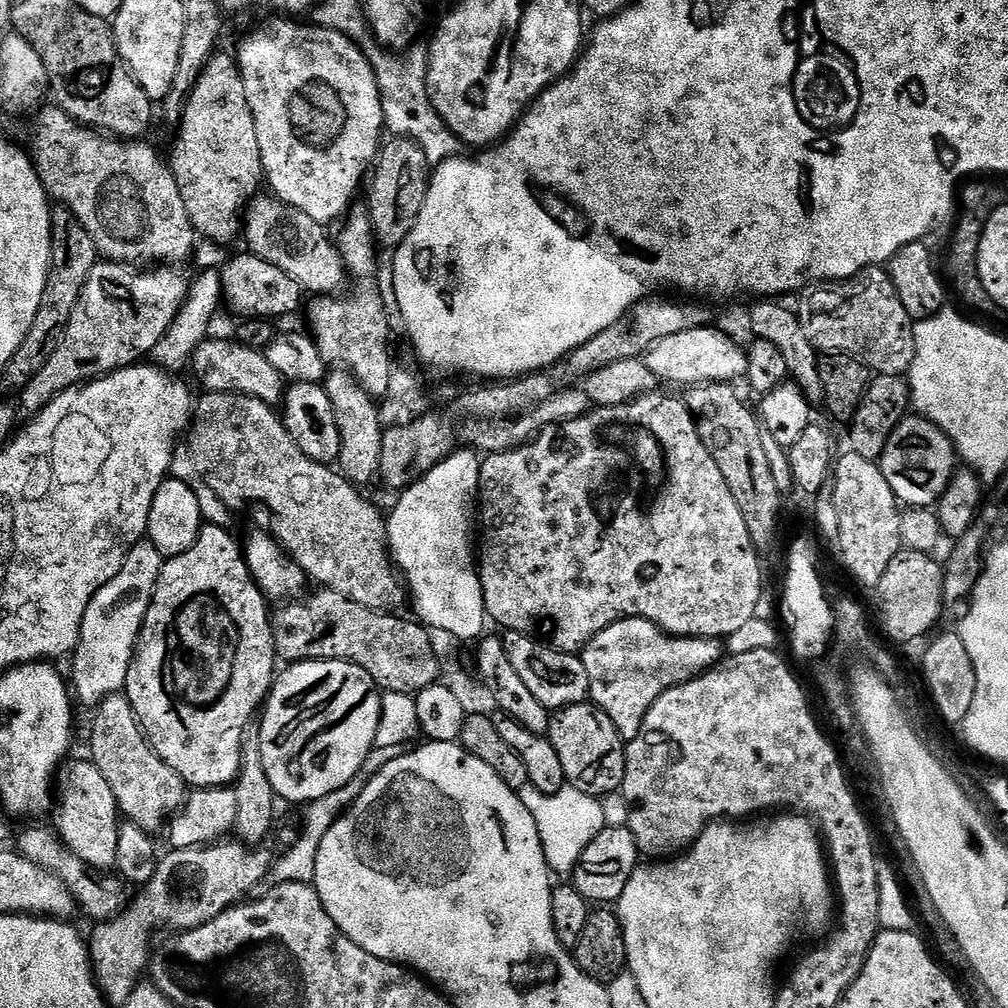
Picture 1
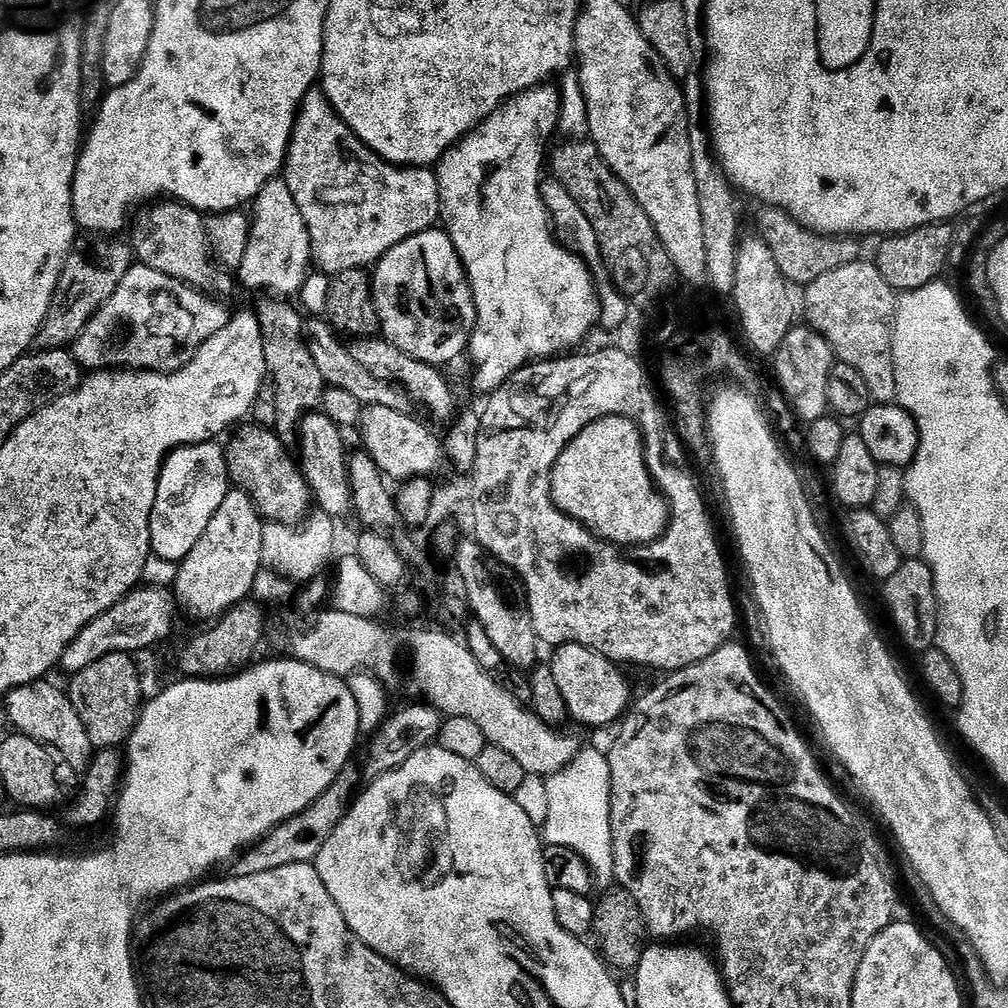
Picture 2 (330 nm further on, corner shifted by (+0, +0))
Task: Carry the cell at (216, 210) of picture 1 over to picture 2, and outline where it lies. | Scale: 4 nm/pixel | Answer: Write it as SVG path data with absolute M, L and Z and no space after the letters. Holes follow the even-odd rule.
M264 298L260 305L254 308L260 329L262 330L262 346L266 354L266 366L270 384L276 387L276 424L274 431L285 445L297 443L300 423L309 412L315 412L321 407L324 399L326 383L318 365L314 362L306 339L306 320L300 317L301 309L290 304L284 298Z

